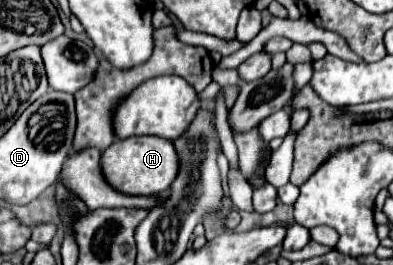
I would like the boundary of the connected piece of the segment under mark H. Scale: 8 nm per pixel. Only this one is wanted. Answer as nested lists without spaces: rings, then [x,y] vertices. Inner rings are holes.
[[[131,136],[127,140],[115,140],[101,154],[103,178],[111,182],[111,188],[129,196],[153,196],[167,190],[177,176],[177,154],[171,140],[159,136]]]

